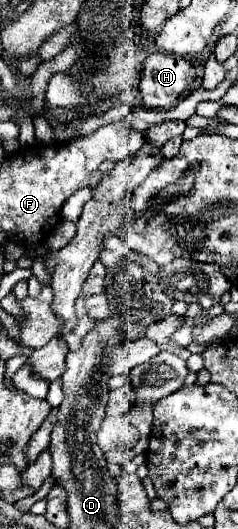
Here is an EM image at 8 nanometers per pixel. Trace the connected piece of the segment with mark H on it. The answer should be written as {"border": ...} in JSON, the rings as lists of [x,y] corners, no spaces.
{"border":[[[155,52],[145,60],[139,94],[149,110],[173,106],[195,82],[195,66],[171,54]]]}

